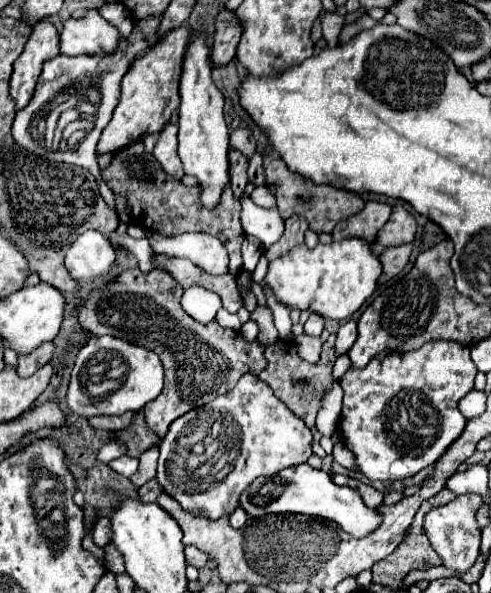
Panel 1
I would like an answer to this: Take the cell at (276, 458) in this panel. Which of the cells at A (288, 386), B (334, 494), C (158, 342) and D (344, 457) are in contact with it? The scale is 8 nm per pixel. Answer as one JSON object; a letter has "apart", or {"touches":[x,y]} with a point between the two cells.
{"A":{"touches":[283,403]},"B":{"touches":[266,475]},"C":{"touches":[209,402]},"D":"apart"}

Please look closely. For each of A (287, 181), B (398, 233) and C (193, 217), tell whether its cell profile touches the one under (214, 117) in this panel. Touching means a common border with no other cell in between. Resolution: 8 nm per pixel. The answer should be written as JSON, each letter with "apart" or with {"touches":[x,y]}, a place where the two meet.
{"A":"apart","B":"apart","C":{"touches":[204,204]}}

